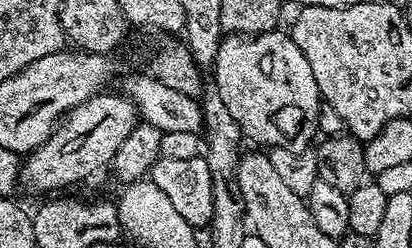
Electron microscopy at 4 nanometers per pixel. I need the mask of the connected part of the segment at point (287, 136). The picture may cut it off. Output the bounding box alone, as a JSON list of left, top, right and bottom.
[212,31,319,150]

